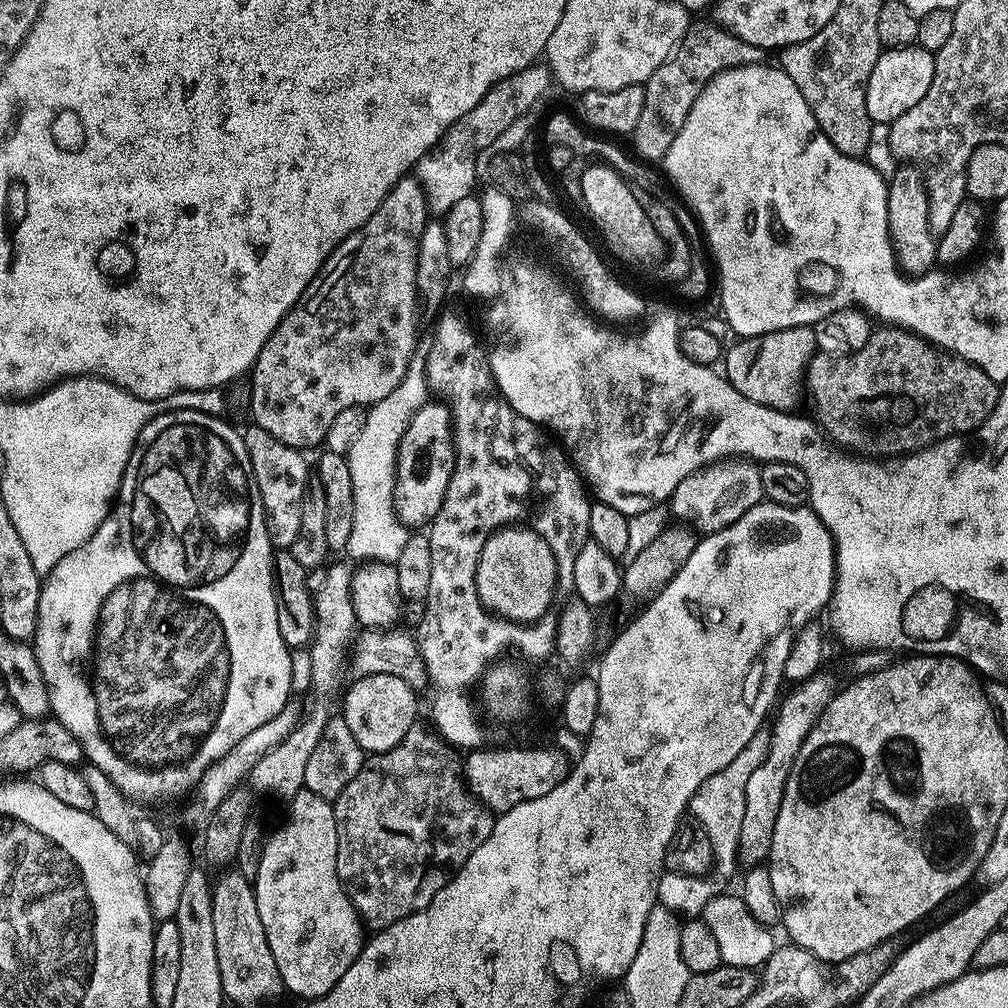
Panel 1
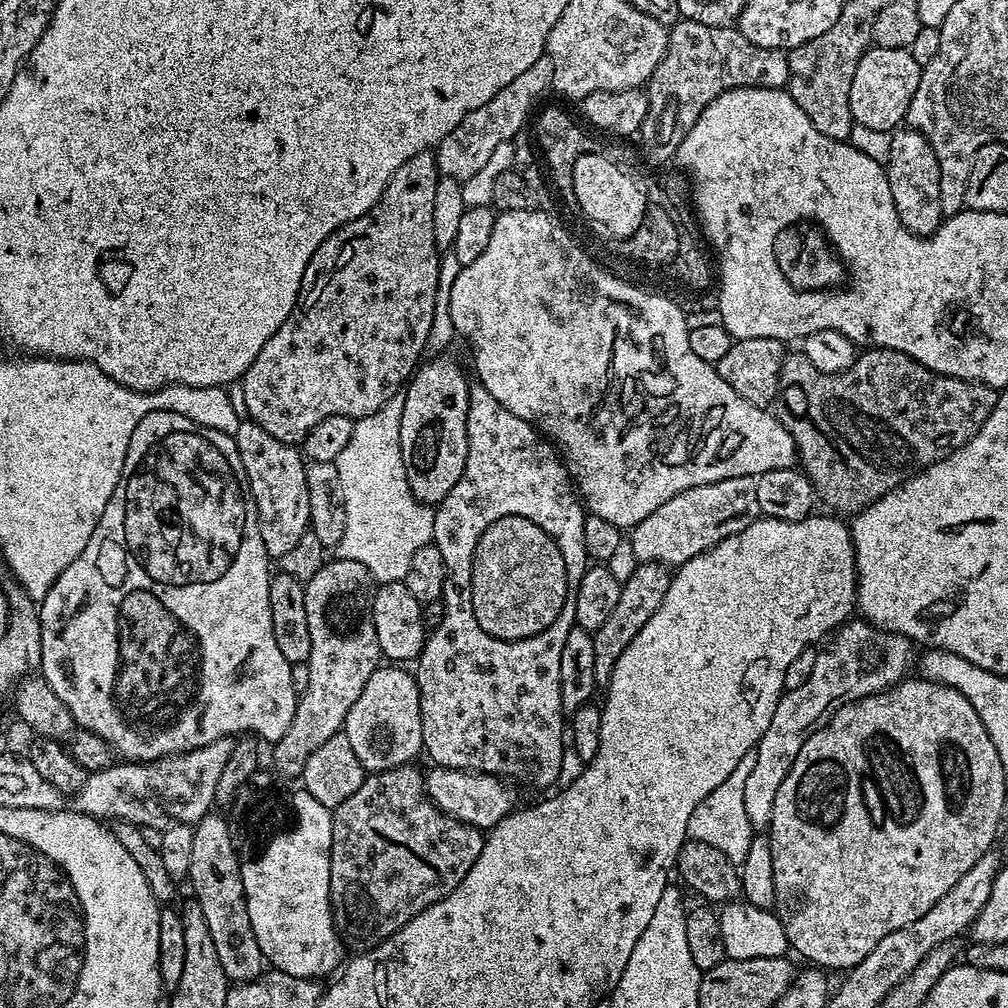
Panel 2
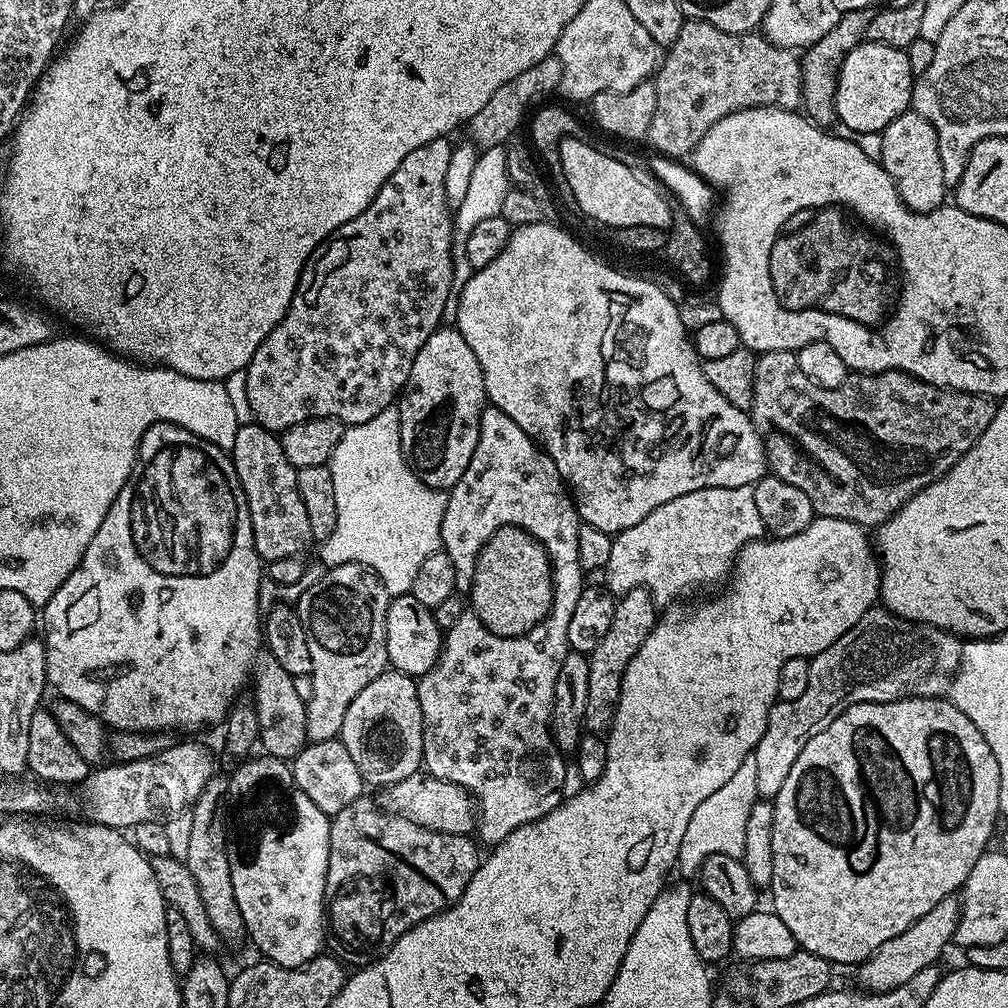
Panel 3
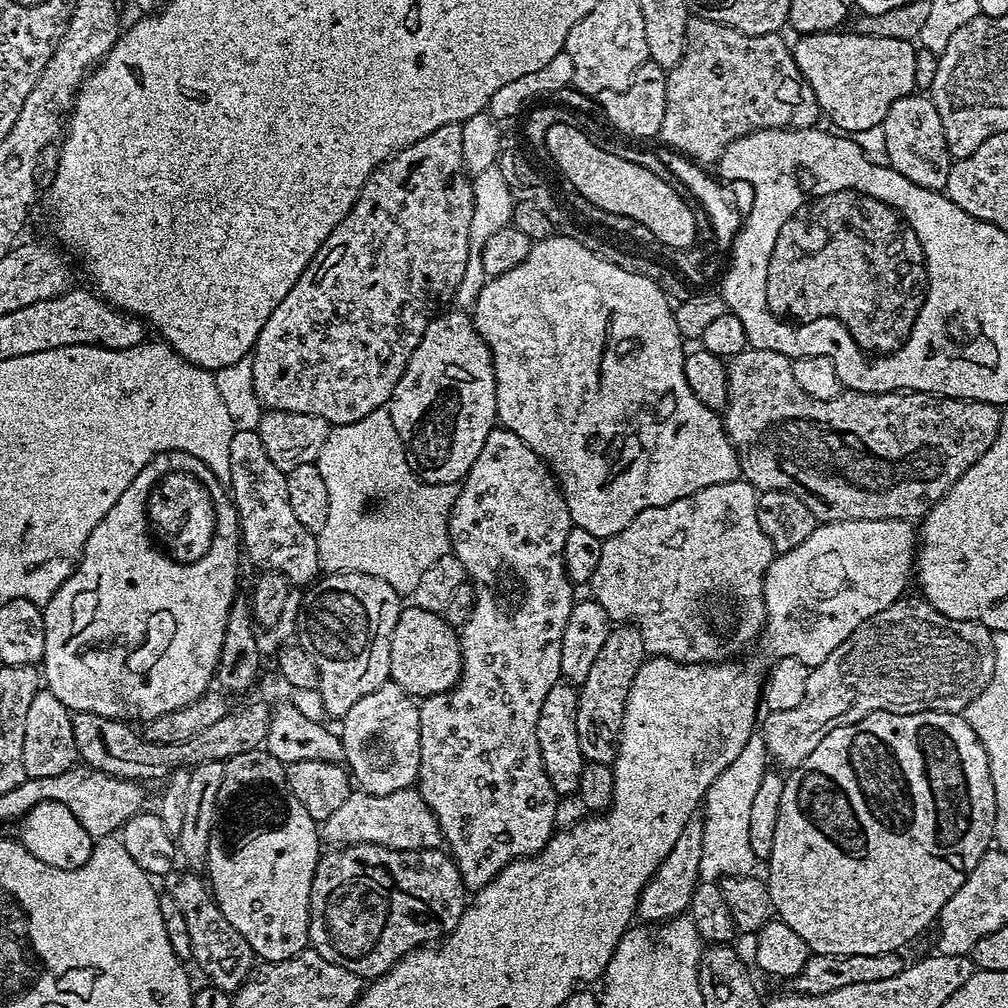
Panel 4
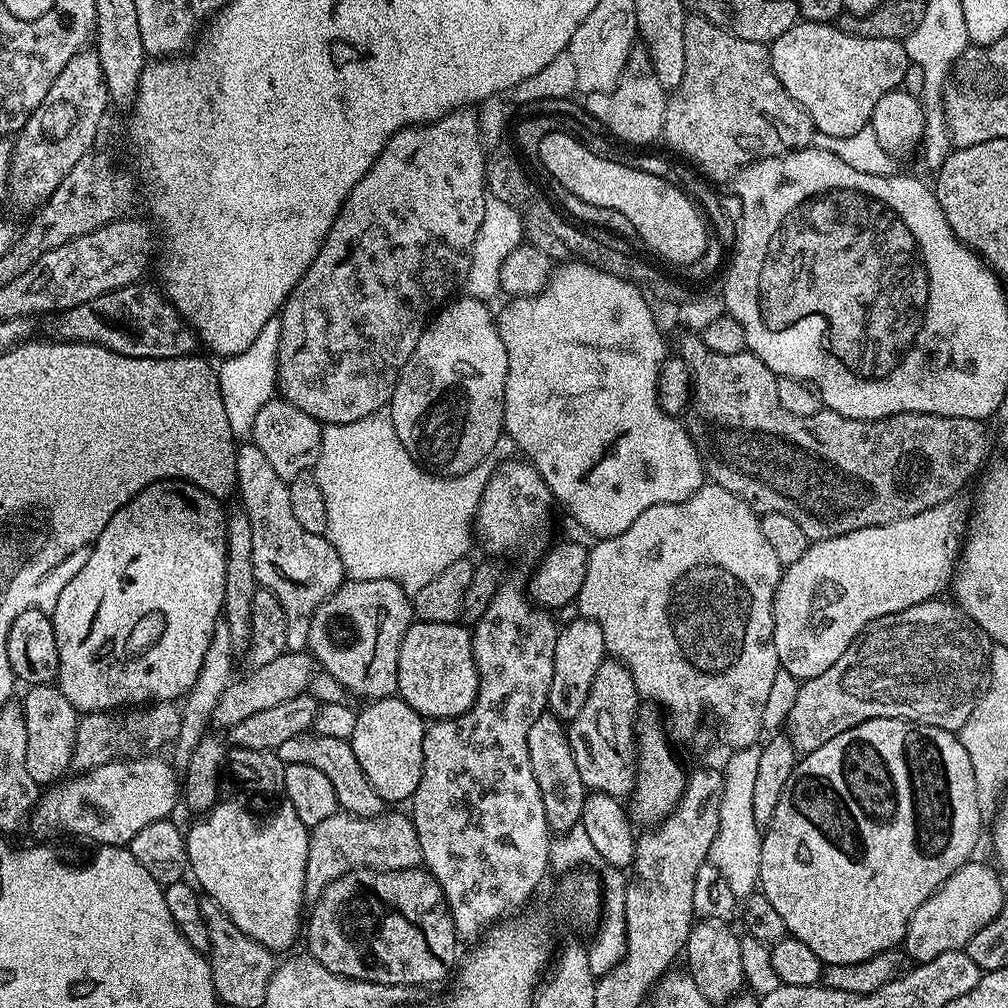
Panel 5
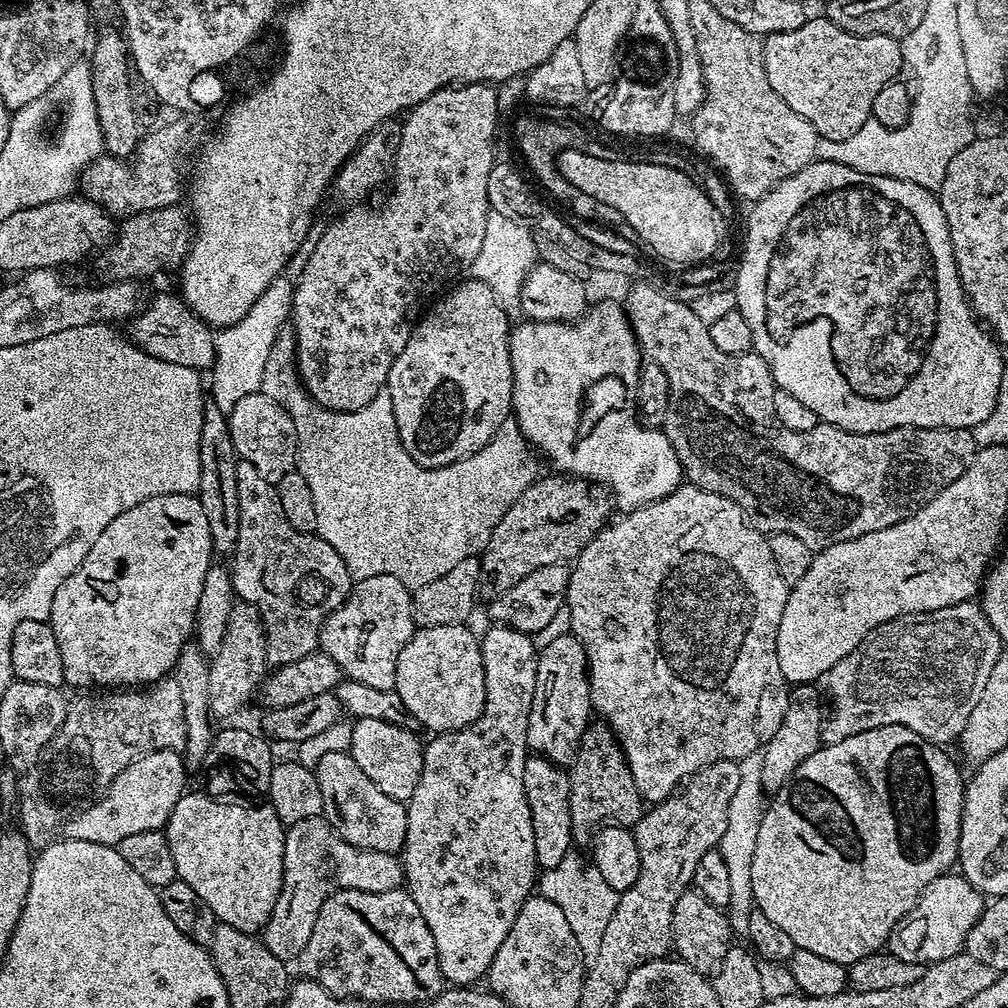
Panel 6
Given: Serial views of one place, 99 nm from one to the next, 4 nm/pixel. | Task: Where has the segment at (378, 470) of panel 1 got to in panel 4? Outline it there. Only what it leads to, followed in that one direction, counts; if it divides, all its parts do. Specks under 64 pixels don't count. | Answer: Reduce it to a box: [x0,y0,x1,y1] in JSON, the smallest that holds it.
[315,407,456,594]

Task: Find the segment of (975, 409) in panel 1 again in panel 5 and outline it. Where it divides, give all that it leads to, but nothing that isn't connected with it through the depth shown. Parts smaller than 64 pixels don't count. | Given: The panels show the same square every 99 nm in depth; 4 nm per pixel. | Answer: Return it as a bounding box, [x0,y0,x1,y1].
[678,334,988,541]

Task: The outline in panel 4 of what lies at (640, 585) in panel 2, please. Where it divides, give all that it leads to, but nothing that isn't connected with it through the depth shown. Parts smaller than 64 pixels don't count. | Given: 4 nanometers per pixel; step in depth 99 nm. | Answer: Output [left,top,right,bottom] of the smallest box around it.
[576,626,645,765]

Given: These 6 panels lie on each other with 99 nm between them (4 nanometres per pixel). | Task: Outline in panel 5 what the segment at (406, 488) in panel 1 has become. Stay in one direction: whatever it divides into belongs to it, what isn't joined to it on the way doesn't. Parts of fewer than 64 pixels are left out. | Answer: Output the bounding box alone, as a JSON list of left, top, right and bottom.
[390,294,508,476]

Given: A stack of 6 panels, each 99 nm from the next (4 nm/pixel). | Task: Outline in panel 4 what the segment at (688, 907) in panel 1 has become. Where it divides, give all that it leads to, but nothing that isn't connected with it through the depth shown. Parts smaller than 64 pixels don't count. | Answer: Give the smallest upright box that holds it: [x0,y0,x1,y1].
[700,734,770,882]

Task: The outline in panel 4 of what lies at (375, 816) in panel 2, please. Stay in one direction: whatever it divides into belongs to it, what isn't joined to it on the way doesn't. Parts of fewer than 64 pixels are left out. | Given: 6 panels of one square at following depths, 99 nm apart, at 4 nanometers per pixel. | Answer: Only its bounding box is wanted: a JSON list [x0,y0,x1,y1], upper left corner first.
[308,842,466,978]

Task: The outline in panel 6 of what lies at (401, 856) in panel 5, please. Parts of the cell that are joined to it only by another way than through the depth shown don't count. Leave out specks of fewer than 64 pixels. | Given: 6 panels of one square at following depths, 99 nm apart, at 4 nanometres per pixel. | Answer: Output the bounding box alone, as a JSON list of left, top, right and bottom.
[262,818,405,962]

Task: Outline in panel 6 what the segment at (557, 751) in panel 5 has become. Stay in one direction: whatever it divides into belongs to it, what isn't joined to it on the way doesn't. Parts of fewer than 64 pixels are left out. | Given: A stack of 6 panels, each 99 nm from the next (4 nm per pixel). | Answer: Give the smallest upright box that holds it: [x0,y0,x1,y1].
[524,754,573,869]

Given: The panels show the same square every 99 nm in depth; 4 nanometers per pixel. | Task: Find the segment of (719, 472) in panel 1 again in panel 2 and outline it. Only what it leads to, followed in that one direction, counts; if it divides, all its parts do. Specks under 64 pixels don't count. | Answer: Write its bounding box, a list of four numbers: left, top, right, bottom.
[630,476,760,566]

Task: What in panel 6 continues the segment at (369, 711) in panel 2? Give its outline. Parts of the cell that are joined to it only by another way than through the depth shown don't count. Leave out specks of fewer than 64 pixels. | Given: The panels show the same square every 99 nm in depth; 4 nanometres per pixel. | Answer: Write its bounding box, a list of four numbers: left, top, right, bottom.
[350,718,424,802]

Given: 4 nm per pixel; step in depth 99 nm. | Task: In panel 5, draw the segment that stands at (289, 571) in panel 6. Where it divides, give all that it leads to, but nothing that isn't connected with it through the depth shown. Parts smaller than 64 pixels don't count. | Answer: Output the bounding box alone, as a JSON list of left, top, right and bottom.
[235,442,345,652]

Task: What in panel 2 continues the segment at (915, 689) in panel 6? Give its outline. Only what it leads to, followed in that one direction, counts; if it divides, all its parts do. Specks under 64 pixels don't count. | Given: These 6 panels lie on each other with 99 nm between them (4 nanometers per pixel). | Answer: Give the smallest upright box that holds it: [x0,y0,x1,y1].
[744,618,918,830]

